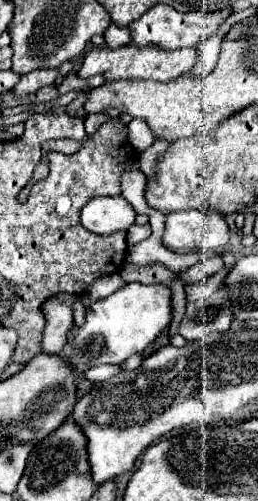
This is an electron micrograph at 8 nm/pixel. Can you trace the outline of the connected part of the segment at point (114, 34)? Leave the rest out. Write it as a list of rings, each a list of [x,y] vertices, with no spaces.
[[[110,23],[108,29],[104,31],[104,39],[106,39],[108,47],[116,49],[116,47],[122,47],[122,45],[130,43],[130,31],[126,27],[118,27],[118,25]]]

